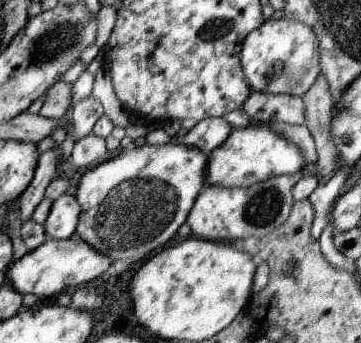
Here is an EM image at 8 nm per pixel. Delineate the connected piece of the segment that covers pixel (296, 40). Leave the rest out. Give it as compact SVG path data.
M268 19L243 41L240 67L251 92L301 98L320 75L318 42L313 31L296 20Z

